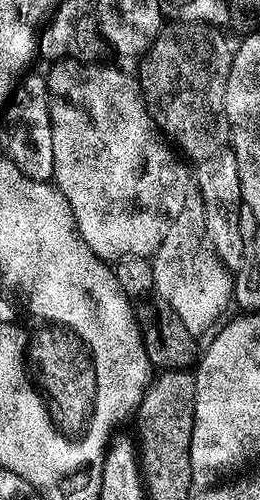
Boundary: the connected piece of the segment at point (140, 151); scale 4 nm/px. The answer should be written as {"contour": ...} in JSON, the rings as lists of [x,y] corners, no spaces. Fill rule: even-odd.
{"contour":[[[75,59],[56,62],[54,67],[55,71],[48,70],[46,72],[47,94],[51,108],[51,128],[53,129],[53,169],[55,170],[53,182],[65,197],[65,201],[69,201],[69,209],[73,209],[75,224],[85,245],[89,245],[89,249],[93,249],[93,253],[97,253],[99,258],[104,261],[118,261],[129,257],[145,259],[154,256],[161,241],[165,241],[165,233],[169,233],[169,225],[173,225],[177,213],[181,213],[181,209],[185,209],[185,193],[192,190],[192,176],[179,164],[180,156],[166,142],[159,143],[160,136],[158,134],[155,134],[156,136],[151,134],[153,124],[150,119],[143,119],[143,107],[138,107],[135,103],[135,91],[131,91],[131,83],[127,83],[127,79],[123,79],[123,75],[115,75],[115,71],[97,69],[94,62],[77,63]]]}

